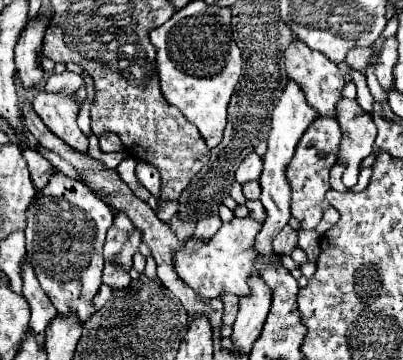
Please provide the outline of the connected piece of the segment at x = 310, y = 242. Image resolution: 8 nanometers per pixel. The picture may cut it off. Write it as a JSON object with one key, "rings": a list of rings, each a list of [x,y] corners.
{"rings":[[[299,232],[299,248],[309,256],[309,262],[315,262],[319,256],[319,236],[313,232]]]}

